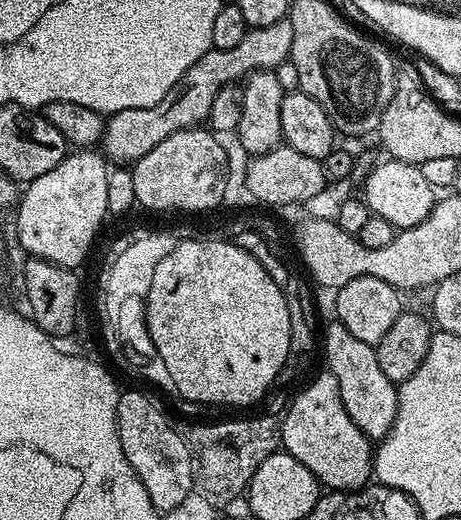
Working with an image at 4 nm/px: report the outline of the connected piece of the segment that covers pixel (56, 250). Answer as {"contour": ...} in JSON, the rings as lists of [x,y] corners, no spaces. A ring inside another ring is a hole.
{"contour":[[[74,150],[48,174],[40,174],[25,185],[16,205],[16,237],[27,254],[71,270],[85,262],[102,228],[102,219],[108,216],[109,171],[105,163],[97,151]]]}

